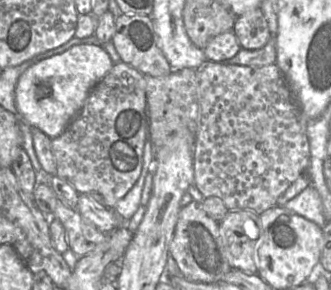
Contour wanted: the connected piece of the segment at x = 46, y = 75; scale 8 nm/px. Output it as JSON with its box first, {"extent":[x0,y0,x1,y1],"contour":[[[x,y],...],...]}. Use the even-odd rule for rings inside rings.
{"extent":[16,44,113,139],"contour":[[[86,44],[75,45],[61,54],[41,60],[29,67],[16,84],[17,110],[30,126],[37,127],[50,139],[55,139],[79,114],[92,89],[113,65],[102,46]]]}

